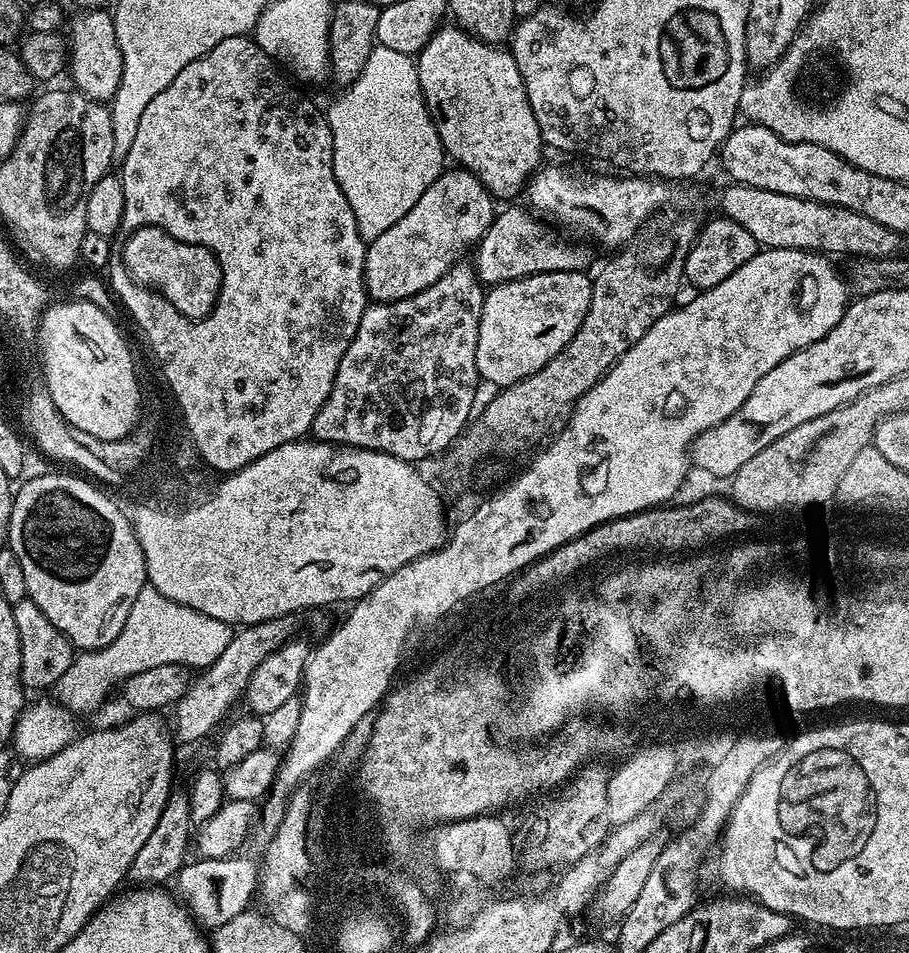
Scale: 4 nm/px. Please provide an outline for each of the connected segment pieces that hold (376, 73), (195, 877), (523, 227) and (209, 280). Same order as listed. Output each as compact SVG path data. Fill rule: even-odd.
M377 46L372 49L370 58L366 58L362 74L341 92L344 93L326 108L330 134L334 138L334 178L338 178L338 186L342 186L342 194L346 194L350 210L354 210L358 234L367 242L390 230L390 226L394 226L394 222L405 216L414 202L426 194L430 185L445 171L446 153L432 115L428 113L413 57Z
M241 854L226 856L222 860L211 858L196 858L185 863L184 867L174 877L174 892L186 905L189 913L205 929L215 930L220 928L230 918L237 914L249 911L252 895L258 892L258 864L247 860Z
M527 207L508 208L497 211L491 224L484 231L480 243L475 245L474 267L481 285L495 286L517 280L523 276L533 276L539 272L584 272L592 264L591 247L571 244L559 236L561 233L547 232L545 221L533 214Z
M162 227L136 228L125 237L120 257L137 283L160 292L179 313L191 320L204 320L212 314L221 292L221 264L201 244L176 240Z

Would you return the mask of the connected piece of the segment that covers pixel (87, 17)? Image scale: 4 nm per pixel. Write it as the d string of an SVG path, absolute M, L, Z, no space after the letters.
M80 10L75 14L76 17L71 17L70 23L66 28L66 43L68 46L68 63L66 65L67 71L70 73L72 71L72 80L74 83L75 91L83 94L83 96L89 96L91 100L98 100L101 102L111 101L112 96L118 90L118 82L122 82L122 50L118 46L118 38L116 37L116 31L114 30L114 22L112 21L113 13L107 10Z

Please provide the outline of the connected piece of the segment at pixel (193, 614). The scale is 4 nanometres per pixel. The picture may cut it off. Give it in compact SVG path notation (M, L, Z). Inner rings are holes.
M146 586L138 598L134 598L134 606L130 610L130 618L126 618L126 626L122 626L122 634L118 634L110 646L93 652L80 652L73 659L70 670L62 674L54 692L59 703L73 714L92 712L111 694L115 684L116 687L123 685L125 680L142 670L150 670L150 666L192 666L196 660L197 669L208 668L218 654L230 646L233 635L233 625L218 622L218 618L210 618L204 612L190 610L190 606L182 606L158 594L156 588Z

